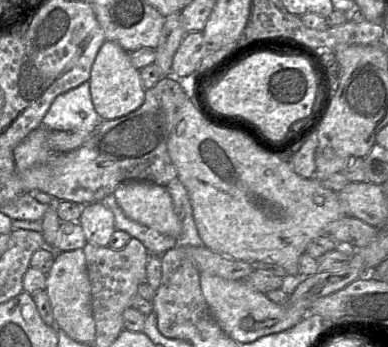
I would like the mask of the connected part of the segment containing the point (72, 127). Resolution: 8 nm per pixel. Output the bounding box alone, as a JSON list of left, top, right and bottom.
[42,81,102,132]

